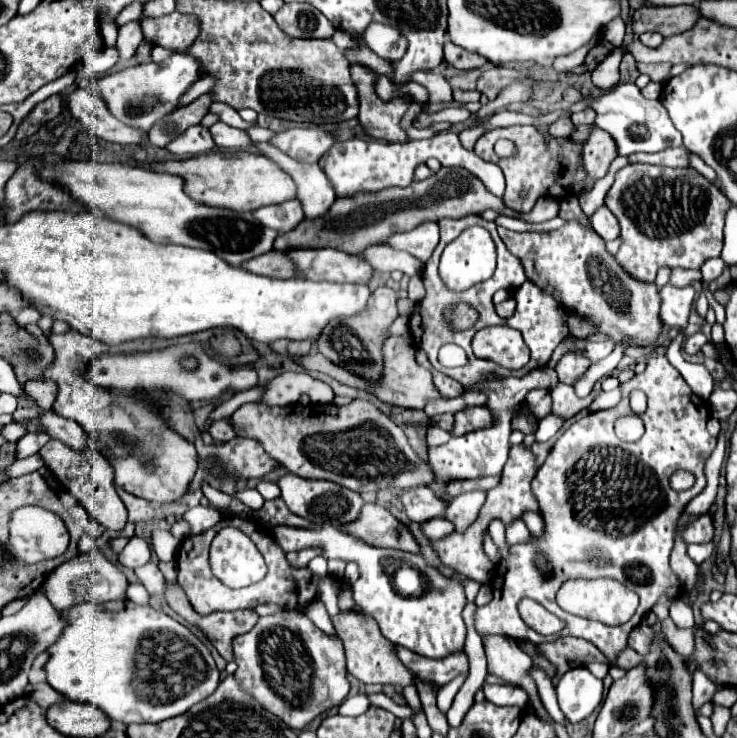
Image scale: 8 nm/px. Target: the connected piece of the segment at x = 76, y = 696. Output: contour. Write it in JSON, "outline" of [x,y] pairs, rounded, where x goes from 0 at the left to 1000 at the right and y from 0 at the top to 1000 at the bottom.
{"outline":[[[174,810],[128,818],[111,816],[81,829],[90,848],[81,864],[62,881],[68,886],[60,900],[62,924],[98,951],[117,951],[136,959],[157,978],[220,978],[255,965],[263,954],[282,946],[299,927],[299,908],[285,881],[244,843],[228,832],[182,818]]]}

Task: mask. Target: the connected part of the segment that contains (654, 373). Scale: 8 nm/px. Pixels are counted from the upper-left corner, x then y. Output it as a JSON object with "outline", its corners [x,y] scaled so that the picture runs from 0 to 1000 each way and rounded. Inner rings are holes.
{"outline":[[[885,482],[877,493],[877,501],[871,507],[863,507],[849,520],[841,520],[841,528],[844,528],[844,542],[839,550],[825,553],[825,556],[798,558],[784,572],[779,572],[776,580],[771,580],[754,596],[741,626],[730,634],[727,645],[722,650],[722,667],[730,678],[733,699],[738,702],[738,721],[735,721],[735,726],[722,726],[722,732],[714,737],[692,740],[689,753],[678,764],[673,764],[673,770],[668,775],[668,786],[665,786],[665,794],[670,799],[670,810],[662,821],[654,821],[646,827],[646,854],[651,862],[684,859],[684,862],[692,862],[697,867],[716,867],[722,873],[749,870],[760,859],[763,862],[765,859],[782,862],[782,864],[792,864],[792,867],[803,870],[830,900],[839,892],[839,886],[852,875],[852,859],[866,848],[866,843],[887,821],[887,816],[898,805],[912,805],[915,799],[920,805],[920,799],[925,797],[925,791],[920,789],[917,778],[912,775],[909,759],[906,759],[909,748],[912,748],[912,705],[923,702],[928,683],[934,683],[944,669],[950,669],[958,661],[955,623],[950,623],[950,618],[966,615],[966,610],[972,604],[972,593],[966,593],[958,583],[958,569],[963,564],[961,547],[958,547],[958,542],[947,539],[936,528],[936,523],[925,512],[925,507],[906,491],[904,482]],[[860,526],[866,526],[877,534],[879,553],[868,561],[868,566],[874,569],[877,585],[874,585],[868,599],[855,602],[855,599],[836,596],[833,572],[841,564],[860,561],[855,547],[852,547],[855,531]],[[917,637],[939,640],[944,645],[944,656],[936,664],[915,667],[909,661],[906,648]],[[730,753],[738,753],[749,764],[746,780],[738,780],[738,775],[730,772],[730,767],[727,767]],[[814,780],[833,783],[868,808],[868,824],[863,827],[863,835],[858,835],[858,840],[852,840],[849,846],[822,848],[814,843],[792,843],[792,837],[782,837],[765,827],[757,827],[757,818],[752,816],[754,799],[768,786],[773,786],[773,783],[814,783]],[[708,810],[722,810],[722,813],[733,816],[744,829],[749,829],[760,840],[765,840],[768,843],[765,854],[760,859],[752,859],[752,862],[730,862],[722,851],[716,851],[708,843],[706,835],[697,835],[697,824],[703,821],[703,816]]]}

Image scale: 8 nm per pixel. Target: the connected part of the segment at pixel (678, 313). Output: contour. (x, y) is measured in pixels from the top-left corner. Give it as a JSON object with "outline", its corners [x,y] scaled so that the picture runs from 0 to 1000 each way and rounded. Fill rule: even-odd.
{"outline":[[[904,385],[896,390],[896,407],[898,407],[898,436],[901,442],[928,444],[934,439],[934,428],[942,412],[944,396],[939,388],[917,390],[912,385]]]}

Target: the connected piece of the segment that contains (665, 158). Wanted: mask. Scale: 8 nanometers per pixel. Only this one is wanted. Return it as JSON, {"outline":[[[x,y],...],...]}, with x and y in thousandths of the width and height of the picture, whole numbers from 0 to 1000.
{"outline":[[[923,198],[923,201],[909,201],[898,203],[890,209],[855,209],[855,220],[877,220],[877,222],[890,222],[890,225],[909,225],[909,228],[934,228],[936,225],[936,206]]]}

